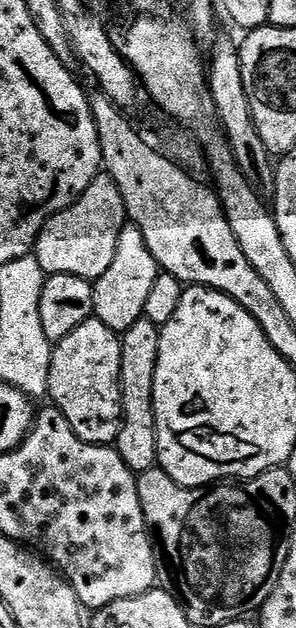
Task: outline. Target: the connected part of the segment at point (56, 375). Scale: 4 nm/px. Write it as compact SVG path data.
M95 318L55 341L50 358L47 399L70 422L74 434L87 444L115 445L124 407L120 401L121 337Z

